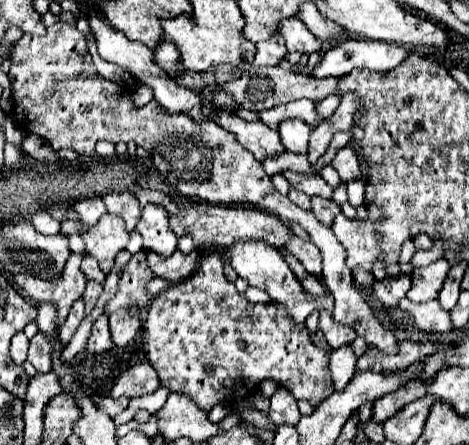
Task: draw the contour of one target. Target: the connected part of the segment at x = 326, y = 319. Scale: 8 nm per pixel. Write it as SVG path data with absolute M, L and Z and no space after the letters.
M328 310L320 312L320 330L324 332L326 342L334 350L344 346L344 344L350 344L356 338L356 332L350 326L342 326L340 322L336 322Z

